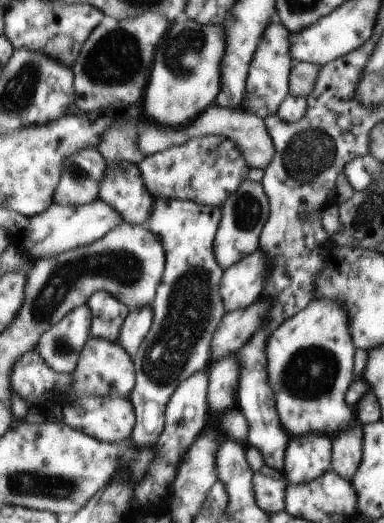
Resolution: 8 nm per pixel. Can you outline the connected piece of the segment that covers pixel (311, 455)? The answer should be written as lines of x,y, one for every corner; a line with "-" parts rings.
322,435
290,436
284,452
284,475
290,484
306,484
330,467
330,441

